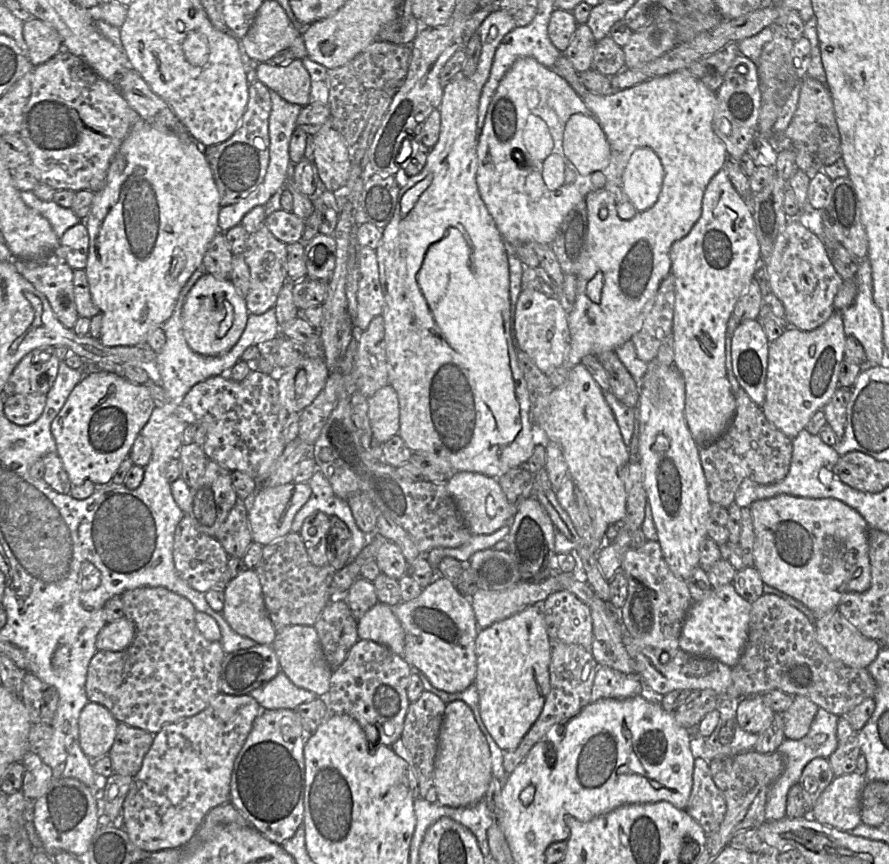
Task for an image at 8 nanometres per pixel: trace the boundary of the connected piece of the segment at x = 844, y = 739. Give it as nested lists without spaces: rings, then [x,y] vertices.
[[[845,715],[839,716],[837,739],[837,749],[828,758],[835,777],[856,771],[857,760],[862,753],[858,732],[852,728]]]

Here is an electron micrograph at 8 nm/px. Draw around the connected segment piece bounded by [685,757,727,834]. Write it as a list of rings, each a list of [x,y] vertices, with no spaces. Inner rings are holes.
[[[702,757],[694,759],[692,790],[685,809],[706,834],[719,829],[727,811],[725,798],[711,777],[709,762]]]

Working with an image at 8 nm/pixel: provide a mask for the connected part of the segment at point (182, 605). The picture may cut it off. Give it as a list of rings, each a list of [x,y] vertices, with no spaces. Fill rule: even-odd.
[[[139,587],[124,591],[121,594],[121,599],[123,602],[124,616],[135,626],[135,637],[132,643],[122,651],[96,651],[88,666],[86,694],[90,702],[98,703],[106,707],[119,723],[125,723],[129,726],[143,729],[155,735],[160,731],[164,724],[177,722],[203,711],[208,706],[210,700],[220,693],[219,678],[221,664],[225,653],[220,641],[213,642],[207,640],[198,630],[195,623],[196,609],[187,598],[164,587]]]

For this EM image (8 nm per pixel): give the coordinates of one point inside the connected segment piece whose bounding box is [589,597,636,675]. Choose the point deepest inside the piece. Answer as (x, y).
(608, 649)

